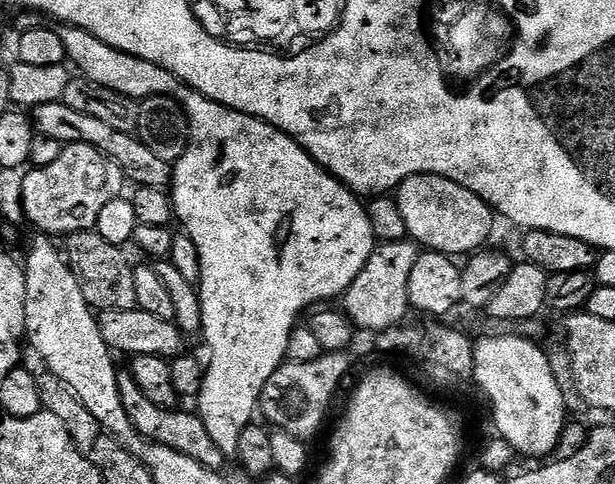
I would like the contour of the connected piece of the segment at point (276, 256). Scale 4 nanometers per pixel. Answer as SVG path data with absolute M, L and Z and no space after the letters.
M66 25L61 28L60 34L64 41L67 60L73 64L76 71L76 66L78 66L77 74L81 78L92 81L96 85L104 85L104 89L112 89L112 93L127 95L129 99L135 101L146 99L149 95L170 95L178 100L182 108L186 110L186 116L190 122L190 144L177 163L173 164L172 198L177 222L179 224L182 222L181 230L195 242L196 249L199 250L200 273L202 274L200 286L198 287L198 295L202 298L201 338L206 339L207 345L210 346L210 363L208 359L205 364L206 376L204 377L204 385L200 389L196 400L196 414L204 421L204 429L208 429L212 441L223 453L237 452L240 445L240 433L248 424L255 422L264 385L268 385L272 373L276 373L276 369L287 362L288 341L292 337L295 327L299 326L301 319L298 318L302 314L305 316L307 312L319 305L329 304L326 302L329 299L336 298L337 295L338 298L345 296L347 289L352 285L352 281L356 281L356 277L362 272L364 265L368 265L368 257L374 252L376 240L372 233L372 225L368 225L368 213L363 200L355 195L353 191L348 190L339 179L329 175L295 139L288 137L280 129L273 127L272 124L265 123L263 119L258 119L255 115L245 115L236 109L212 101L206 95L200 94L199 91L193 91L185 83L181 83L172 72L158 67L152 61L144 61L140 57L124 53L120 49L100 41L100 37L96 37L84 29Z

